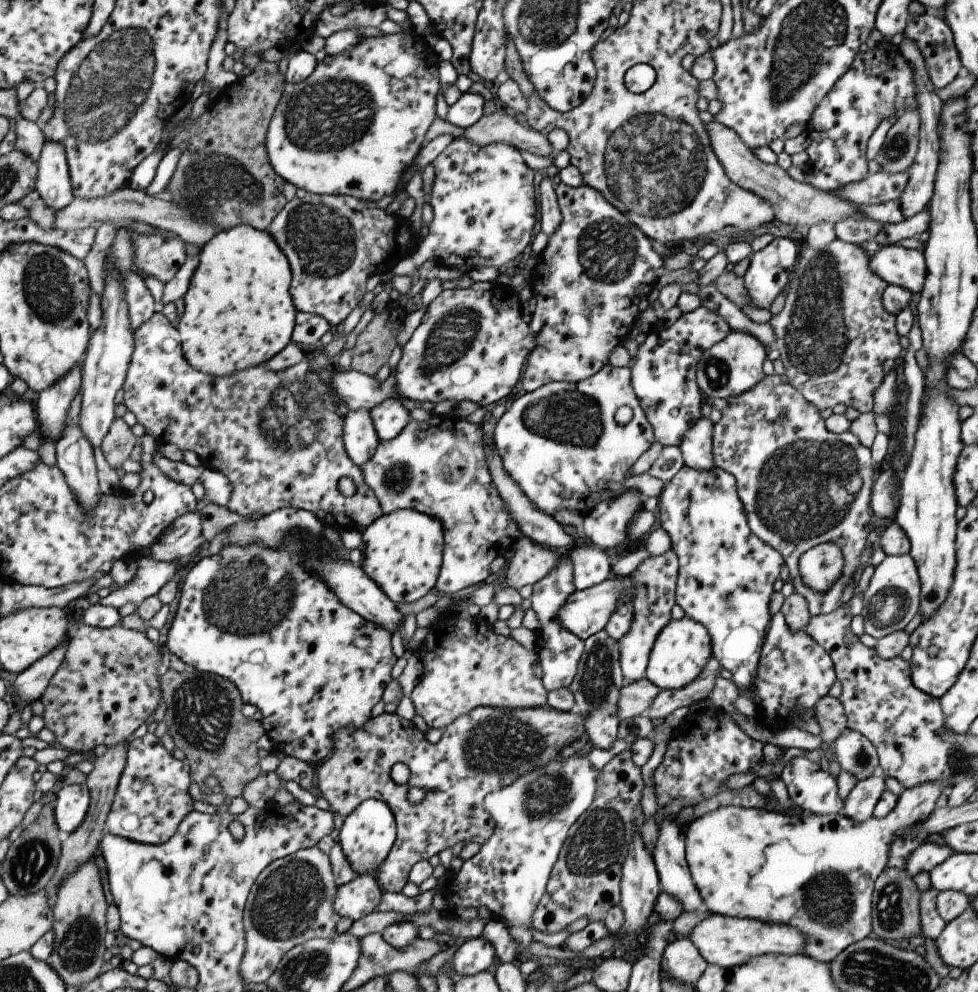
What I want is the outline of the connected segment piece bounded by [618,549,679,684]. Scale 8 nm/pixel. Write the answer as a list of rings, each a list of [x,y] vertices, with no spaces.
[[[670,549],[666,554],[660,556],[649,556],[641,562],[634,572],[630,574],[634,582],[634,594],[631,599],[632,604],[632,624],[626,636],[618,640],[618,650],[620,650],[620,664],[624,676],[624,683],[629,680],[634,682],[646,679],[646,670],[649,661],[649,654],[666,624],[671,621],[670,613],[675,601],[675,590],[677,586],[677,576],[679,572],[679,560],[676,552]]]

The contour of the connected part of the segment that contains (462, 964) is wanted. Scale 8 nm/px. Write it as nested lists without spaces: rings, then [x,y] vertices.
[[[483,936],[466,940],[454,952],[452,966],[462,976],[470,976],[489,969],[497,962],[497,956],[490,941]]]

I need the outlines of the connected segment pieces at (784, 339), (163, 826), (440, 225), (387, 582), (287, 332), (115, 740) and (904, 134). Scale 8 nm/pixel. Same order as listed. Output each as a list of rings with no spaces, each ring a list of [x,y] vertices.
[[[834,239],[826,248],[806,245],[788,280],[784,308],[770,321],[776,338],[774,348],[780,352],[790,384],[820,410],[843,404],[861,413],[873,412],[874,391],[895,371],[896,358],[904,351],[896,330],[897,316],[883,307],[882,294],[889,284],[870,270],[868,258],[870,254],[860,245],[840,239]]]
[[[147,732],[144,736],[136,738],[127,747],[127,758],[119,778],[116,794],[105,822],[105,830],[114,836],[139,842],[142,845],[159,845],[170,840],[180,826],[185,816],[194,811],[194,804],[188,788],[190,788],[190,762],[177,760],[172,752],[162,745],[162,741],[156,734]]]
[[[454,138],[446,150],[433,160],[436,181],[432,189],[430,206],[434,219],[424,229],[424,235],[416,249],[402,259],[391,270],[400,276],[413,276],[424,262],[436,260],[437,264],[447,272],[456,270],[460,274],[469,274],[477,268],[500,269],[524,248],[532,243],[532,234],[536,224],[536,188],[534,188],[534,171],[526,165],[520,151],[512,144],[494,142],[480,146],[470,142],[468,138]]]
[[[414,509],[383,514],[362,530],[362,570],[392,602],[412,603],[435,587],[443,560],[441,522]]]
[[[238,225],[228,230],[219,231],[214,235],[214,238],[207,242],[198,255],[198,268],[194,270],[192,280],[190,280],[190,288],[186,291],[184,298],[184,314],[176,326],[176,330],[180,333],[180,344],[186,360],[192,365],[192,368],[202,371],[203,373],[222,377],[231,375],[236,371],[244,370],[245,368],[255,367],[259,364],[268,362],[274,355],[277,355],[283,348],[290,344],[291,336],[295,327],[295,316],[297,313],[296,307],[290,296],[290,284],[292,282],[291,268],[282,252],[278,248],[276,240],[266,231],[256,230],[252,226]]]
[[[83,623],[71,635],[65,659],[48,683],[46,692],[40,696],[40,702],[44,704],[45,727],[53,732],[56,743],[72,753],[86,754],[98,745],[110,748],[125,742],[154,714],[162,700],[160,664],[160,647],[146,633],[124,628],[120,623],[107,629]]]
[[[905,110],[897,117],[875,157],[882,172],[902,174],[910,169],[919,147],[920,115],[917,110]]]

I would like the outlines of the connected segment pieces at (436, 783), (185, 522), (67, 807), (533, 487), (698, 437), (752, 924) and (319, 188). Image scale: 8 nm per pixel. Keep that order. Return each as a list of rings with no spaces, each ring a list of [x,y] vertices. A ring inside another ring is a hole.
[[[547,705],[514,709],[478,706],[449,724],[437,744],[432,744],[424,735],[419,734],[412,721],[397,713],[384,712],[380,716],[371,717],[358,730],[340,728],[332,734],[334,750],[316,767],[315,791],[317,795],[326,798],[329,809],[342,818],[368,799],[381,800],[392,810],[397,826],[396,842],[382,866],[375,870],[374,877],[383,892],[402,893],[402,889],[408,884],[410,870],[417,862],[428,861],[458,842],[464,842],[465,845],[476,842],[480,846],[488,842],[495,827],[494,818],[484,808],[484,799],[488,794],[512,786],[523,774],[530,774],[542,766],[552,764],[560,755],[571,752],[575,743],[583,742],[586,734],[584,720],[575,710],[558,712]],[[398,762],[410,768],[410,780],[405,785],[396,784],[390,778],[390,770]],[[412,786],[423,788],[426,792],[426,797],[420,804],[412,804],[408,800],[408,790]]]
[[[197,510],[178,517],[172,526],[162,532],[156,544],[150,546],[150,556],[160,562],[179,560],[181,557],[196,558],[204,544],[200,518]]]
[[[86,783],[74,785],[60,785],[55,789],[56,806],[53,808],[56,824],[63,832],[74,832],[82,824],[88,808],[90,808],[90,791]]]
[[[606,365],[596,374],[577,382],[554,381],[525,393],[505,411],[493,432],[494,446],[502,458],[504,470],[514,480],[534,508],[554,517],[560,510],[570,510],[574,516],[586,516],[600,502],[618,498],[626,492],[625,480],[630,467],[655,441],[640,400],[631,384],[629,367]],[[620,406],[630,406],[632,420],[620,426],[614,416]]]
[[[700,416],[700,420],[688,428],[679,444],[684,463],[694,470],[712,470],[714,460],[712,454],[713,423],[708,417]]]
[[[715,913],[698,923],[687,937],[692,940],[692,944],[709,965],[718,965],[722,968],[742,966],[750,958],[756,958],[762,954],[800,954],[804,952],[805,942],[800,930],[786,924],[772,924],[772,922],[766,924],[759,920]]]
[[[415,32],[384,33],[376,37],[364,37],[356,48],[352,48],[348,52],[338,52],[336,56],[327,55],[322,62],[318,63],[314,72],[306,80],[298,83],[287,82],[284,85],[282,98],[274,109],[266,133],[266,142],[264,142],[272,168],[286,183],[293,184],[296,188],[302,188],[307,193],[348,195],[358,198],[358,200],[367,201],[371,205],[374,205],[384,196],[394,197],[398,190],[405,188],[405,185],[402,184],[402,174],[414,164],[414,159],[418,156],[422,144],[424,144],[426,132],[437,117],[436,102],[438,92],[440,92],[440,78],[438,78],[440,62],[441,58],[438,53],[426,43],[421,35]]]

